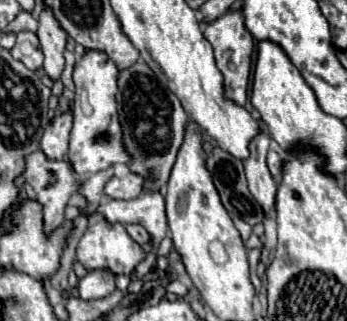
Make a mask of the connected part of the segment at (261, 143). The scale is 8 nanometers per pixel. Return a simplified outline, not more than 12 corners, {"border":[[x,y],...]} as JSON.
{"border":[[257,135],[249,145],[245,173],[253,199],[265,219],[275,209],[277,183],[265,155],[269,137]]}

